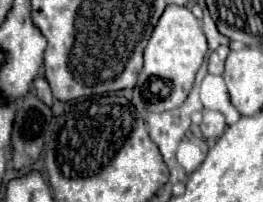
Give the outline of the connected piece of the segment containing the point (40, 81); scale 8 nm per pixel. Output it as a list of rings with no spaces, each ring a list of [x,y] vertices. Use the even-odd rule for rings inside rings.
[[[38,76],[34,80],[34,88],[36,88],[36,94],[40,94],[40,98],[44,98],[44,102],[48,102],[48,106],[52,106],[52,92],[50,92],[48,80],[44,76]]]

